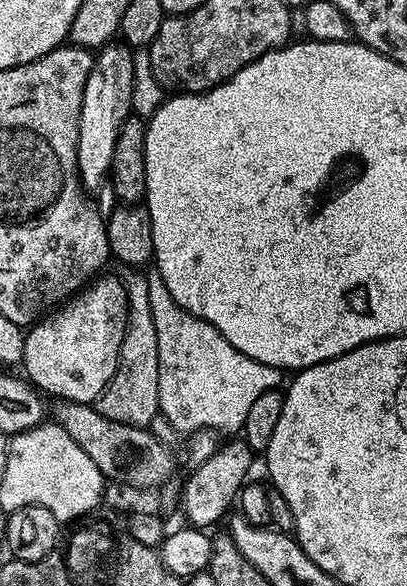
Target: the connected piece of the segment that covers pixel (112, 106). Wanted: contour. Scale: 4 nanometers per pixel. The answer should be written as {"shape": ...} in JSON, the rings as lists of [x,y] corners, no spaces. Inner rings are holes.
{"shape":[[[112,43],[98,50],[95,66],[81,95],[81,115],[77,131],[77,167],[84,190],[96,191],[108,180],[113,150],[117,148],[117,135],[121,135],[121,127],[132,116],[133,71],[132,50],[126,44]]]}

